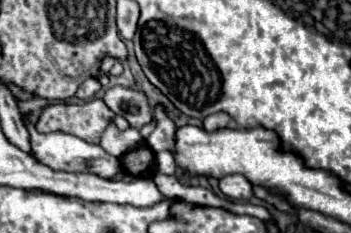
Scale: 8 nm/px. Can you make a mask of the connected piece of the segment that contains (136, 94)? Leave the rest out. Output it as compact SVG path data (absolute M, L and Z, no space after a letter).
M120 85L110 87L104 95L104 103L116 115L122 115L134 129L142 129L154 119L148 97L140 89L128 89Z

